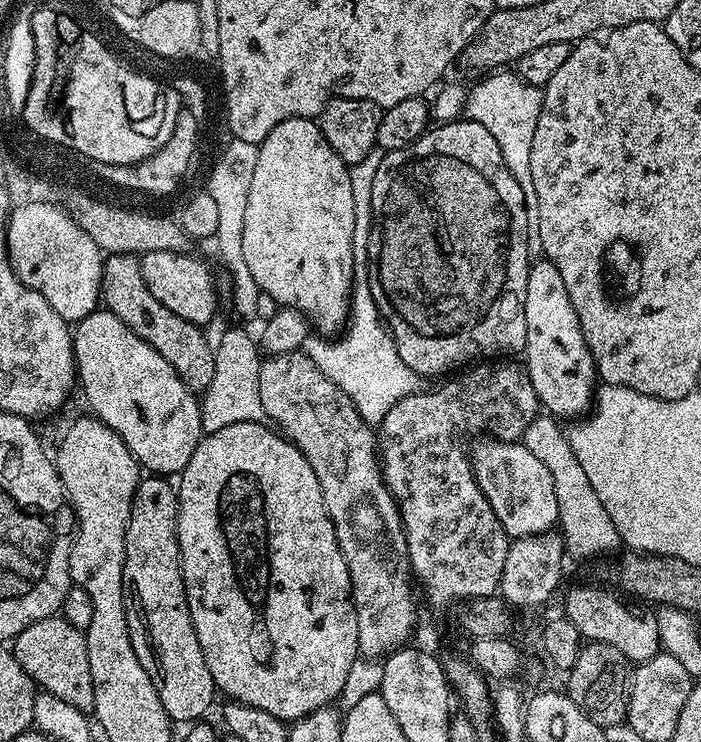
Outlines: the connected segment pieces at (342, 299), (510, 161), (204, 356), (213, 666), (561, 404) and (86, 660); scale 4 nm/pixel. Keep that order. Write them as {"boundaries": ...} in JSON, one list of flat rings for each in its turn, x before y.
{"boundaries":[[[307,116,290,118,286,122,278,122,270,134,258,146,257,165,254,169,254,178,250,181,250,194,246,205,246,220,243,223,242,235,242,256,246,260,246,265,250,268,250,274,254,276,261,293,272,300,277,300,277,305,285,308,297,308,303,316,307,316,311,327,316,328,317,333,328,334,324,332,336,332,350,317,350,301,352,298,352,285,358,267,358,262,354,258,354,194,350,190,350,174,348,173,349,165,345,164,338,154,326,142,322,134,319,123,315,119]],[[497,70,471,85,476,92,476,116,474,122,478,126,486,126,498,142,498,150,502,150,502,158,506,158,506,166,510,166,510,174,518,178,518,186,522,186,524,205,528,211,528,223,535,226,538,222,536,207,538,194,534,194,534,178,530,178,530,146,534,142,534,126,538,126,538,114,542,110,544,93,517,76,512,70]],[[117,252,109,255,104,262,104,273,102,274,102,290,100,291,102,304,107,311,114,313,138,338,142,338,182,378,182,382,188,389,197,394,203,394,210,386,211,379,214,378,215,354,213,352,214,344,210,339,204,337,205,329,198,324,191,324,178,314,173,314,150,294,150,289,146,286,146,278,142,278,142,266,135,255,127,252]],[[235,422,234,425,225,426,217,433,210,433,201,439,190,462,186,462,184,471,179,473,178,499,180,509,176,515,176,533,188,609,194,622,194,630,198,634,198,646,202,646,206,666,210,666,210,678,214,678,217,689,223,695,225,692,229,701,266,710,266,714,274,714,274,718,285,722,301,720,312,712,339,701,346,676,358,659,358,618,352,601,350,570,346,566,346,558,342,558,334,522,326,510,318,478,314,478,314,470,310,470,310,462,306,462,304,455,267,423]],[[540,258,529,267,524,309,526,367,536,396,553,417,583,417,593,407,594,393,598,388,596,363,586,346,570,294,566,294,566,282,562,282,562,274,558,274,554,262]],[[63,615,47,616,22,630,10,644,14,658,26,674,36,683,37,689,61,699,68,706,76,707,85,714,92,712,94,706,94,678,90,678,90,654,86,650,86,635,81,629,70,626]]]}

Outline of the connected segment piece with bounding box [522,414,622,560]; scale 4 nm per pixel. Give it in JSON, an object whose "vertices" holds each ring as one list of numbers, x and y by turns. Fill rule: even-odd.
{"vertices":[[537,415,524,431,522,443,528,447,530,454,538,457,538,462,542,462,546,470,550,470,554,478,554,494,558,494,558,528,564,538,567,555,577,556,580,560,588,560,591,556,604,556,616,547,621,547,620,535,614,522,610,522,610,514,606,514,606,506,598,502,598,494,594,491,594,486,590,486,582,466,578,466,578,458,574,458,574,452,570,450,565,429,560,429,555,423,559,424,551,415]]}

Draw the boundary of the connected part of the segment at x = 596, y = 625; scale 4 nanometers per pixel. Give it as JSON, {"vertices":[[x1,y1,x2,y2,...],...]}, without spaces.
{"vertices":[[580,584,577,588,570,589,564,596,563,615,567,616,570,622,574,622,574,626,578,626,580,635,585,641,614,646,628,662,649,660,657,656,662,649,656,612,651,607,633,602,609,588]]}

